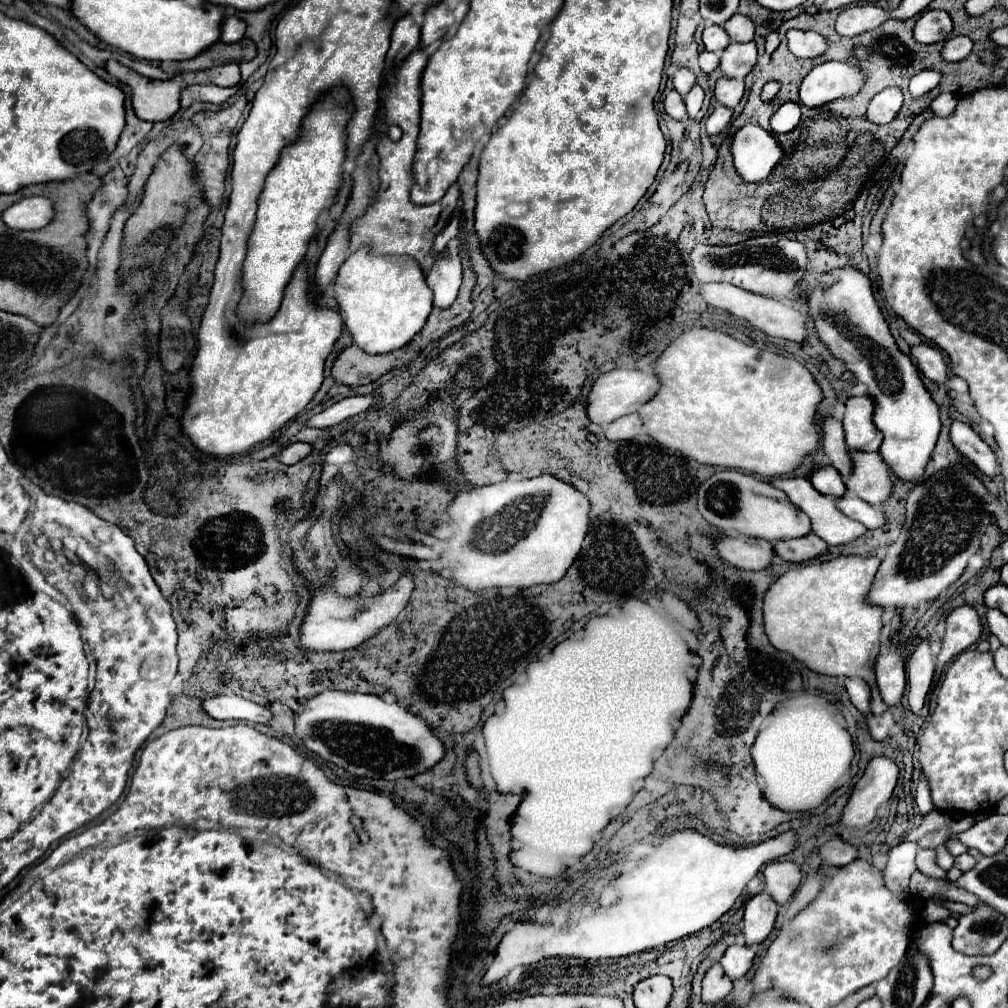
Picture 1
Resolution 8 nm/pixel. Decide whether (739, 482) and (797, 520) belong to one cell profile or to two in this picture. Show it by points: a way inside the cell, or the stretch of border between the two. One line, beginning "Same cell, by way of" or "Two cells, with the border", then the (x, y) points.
Same cell, by way of (776, 521)

